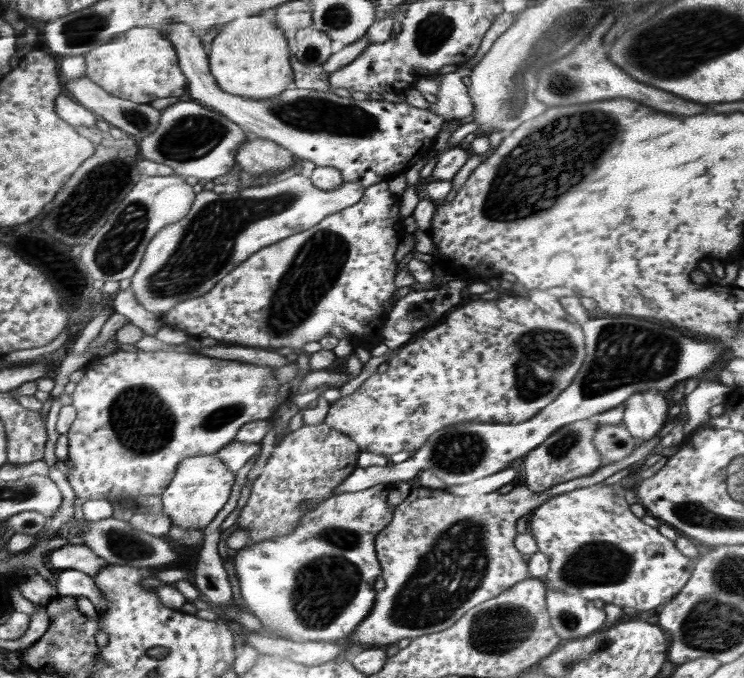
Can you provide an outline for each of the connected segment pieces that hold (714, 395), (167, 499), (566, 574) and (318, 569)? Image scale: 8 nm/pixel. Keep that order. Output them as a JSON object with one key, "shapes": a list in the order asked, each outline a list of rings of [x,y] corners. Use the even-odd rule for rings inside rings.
{"shapes":[[[[698,380],[698,386],[685,397],[688,422],[683,433],[688,436],[701,424],[707,424],[711,419],[708,411],[712,406],[722,403],[726,398],[726,388],[718,381]]],[[[216,453],[185,458],[178,465],[170,484],[160,494],[161,513],[170,518],[172,525],[203,530],[228,502],[234,479],[235,473],[219,459]]],[[[620,481],[612,485],[602,482],[556,496],[550,495],[546,502],[532,511],[528,529],[536,539],[538,551],[551,560],[549,571],[541,579],[547,589],[575,594],[587,601],[599,598],[616,606],[652,610],[670,602],[688,583],[695,560],[684,556],[674,541],[662,536],[657,528],[646,525],[641,518],[634,516],[624,499],[626,492]]],[[[377,484],[361,490],[358,492],[344,492],[339,495],[334,495],[327,498],[325,501],[319,502],[314,508],[306,511],[303,517],[300,517],[299,523],[295,526],[295,529],[288,534],[282,535],[257,543],[248,543],[245,547],[242,547],[235,554],[234,568],[235,575],[238,578],[238,583],[241,597],[246,603],[248,610],[253,615],[256,615],[264,626],[265,631],[274,632],[276,636],[284,637],[293,640],[310,640],[310,641],[339,641],[345,640],[350,637],[357,626],[370,614],[374,601],[377,595],[377,591],[374,589],[378,576],[381,575],[381,566],[376,556],[375,540],[377,534],[388,526],[388,523],[393,517],[393,506],[389,506],[387,502],[388,493],[393,489],[391,484]]]]}

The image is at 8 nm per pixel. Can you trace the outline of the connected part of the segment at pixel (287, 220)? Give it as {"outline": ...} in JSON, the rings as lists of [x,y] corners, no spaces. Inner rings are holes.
{"outline":[[[303,167],[275,182],[256,187],[238,188],[232,193],[217,194],[212,190],[198,188],[194,202],[186,216],[178,222],[165,226],[154,235],[154,238],[150,239],[140,266],[131,277],[130,289],[140,306],[160,318],[181,301],[201,297],[209,292],[221,278],[261,248],[308,230],[329,214],[354,206],[362,198],[367,187],[366,182],[344,181],[335,189],[322,190],[313,185],[308,177],[307,168]]]}

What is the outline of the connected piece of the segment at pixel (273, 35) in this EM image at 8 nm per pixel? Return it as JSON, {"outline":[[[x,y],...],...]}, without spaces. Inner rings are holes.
{"outline":[[[258,14],[237,18],[220,26],[218,34],[207,46],[209,71],[225,93],[252,99],[278,97],[294,80],[288,43],[286,33],[271,24],[269,17]]]}

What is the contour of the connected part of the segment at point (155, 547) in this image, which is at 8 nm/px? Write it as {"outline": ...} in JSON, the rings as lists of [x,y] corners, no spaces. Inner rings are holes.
{"outline":[[[114,517],[90,521],[81,537],[85,540],[85,544],[92,549],[92,552],[98,554],[100,558],[103,558],[109,564],[116,566],[159,567],[166,566],[178,558],[178,552],[170,547],[165,536],[154,536],[136,530],[128,521],[122,521]]]}

